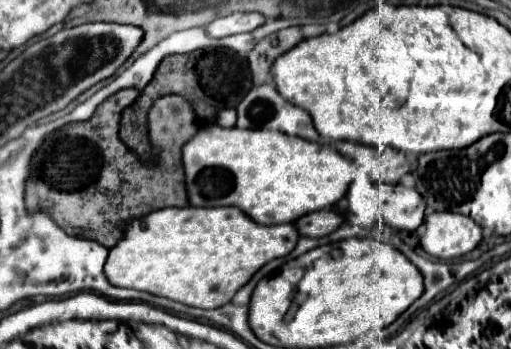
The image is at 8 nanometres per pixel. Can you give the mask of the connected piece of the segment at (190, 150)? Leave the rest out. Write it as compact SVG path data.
M219 125L201 127L199 133L189 143L185 143L183 165L191 205L239 207L261 225L293 223L305 213L313 213L307 209L325 209L337 203L341 197L345 197L355 173L355 163L337 153L329 143L313 143L301 137L285 135L281 131L243 131L237 127L223 129Z

